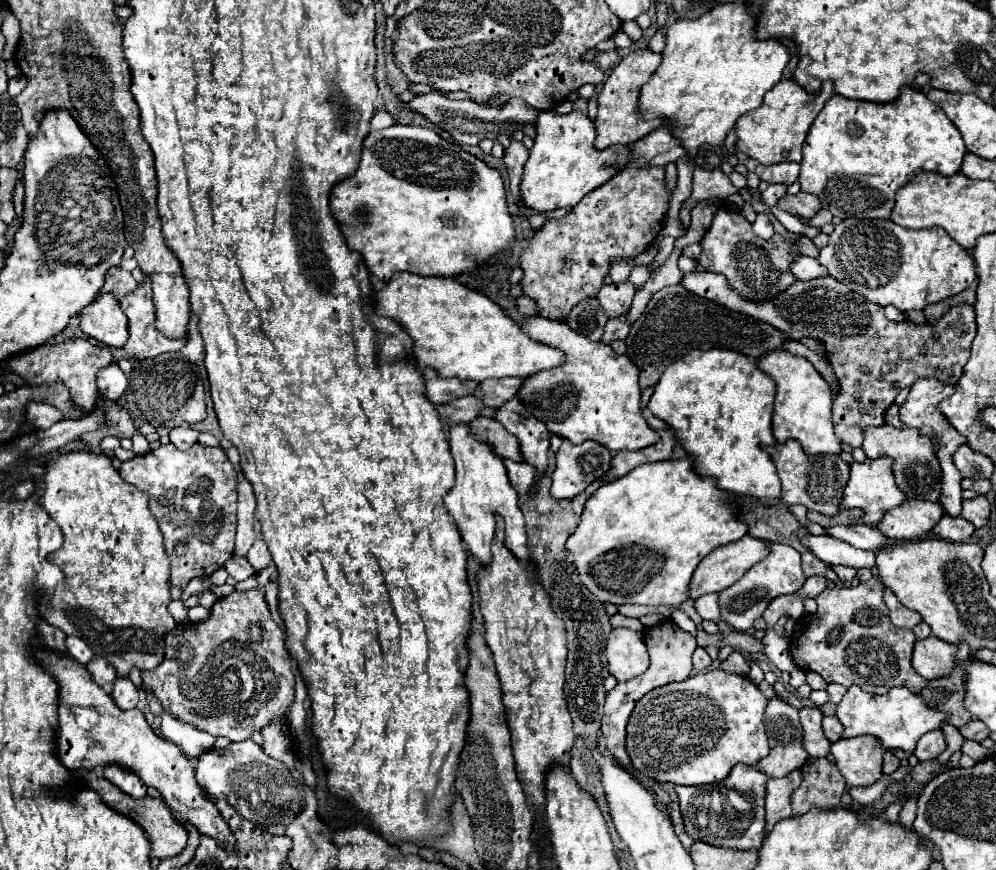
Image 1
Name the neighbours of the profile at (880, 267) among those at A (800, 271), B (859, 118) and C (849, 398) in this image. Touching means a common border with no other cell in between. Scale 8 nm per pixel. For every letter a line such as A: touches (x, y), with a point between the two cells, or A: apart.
A: touches (822, 265)
B: touches (866, 218)
C: touches (855, 291)

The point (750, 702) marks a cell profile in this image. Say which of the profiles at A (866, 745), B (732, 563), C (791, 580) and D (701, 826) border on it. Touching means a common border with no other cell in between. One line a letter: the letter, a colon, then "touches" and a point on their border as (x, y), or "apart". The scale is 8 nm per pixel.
A: apart
B: apart
C: apart
D: touches (721, 779)

